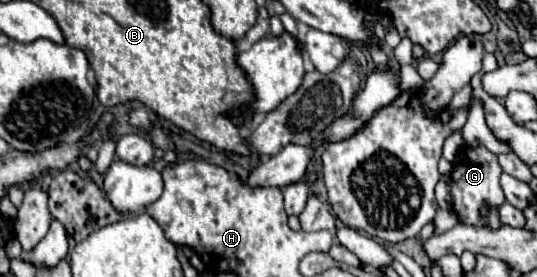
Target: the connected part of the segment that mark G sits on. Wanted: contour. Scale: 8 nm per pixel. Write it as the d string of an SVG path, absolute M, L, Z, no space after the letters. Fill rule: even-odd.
M468 147L464 157L454 165L452 169L452 199L454 199L454 211L460 219L460 223L466 223L466 225L486 225L490 229L498 229L502 223L498 221L498 211L496 207L504 203L504 193L500 189L500 175L502 175L502 169L498 165L498 157L490 151L486 151L484 147ZM482 203L490 203L490 215L488 217L480 217L480 205Z

